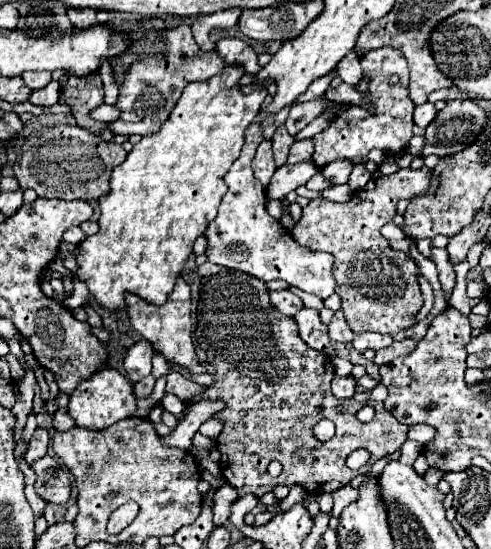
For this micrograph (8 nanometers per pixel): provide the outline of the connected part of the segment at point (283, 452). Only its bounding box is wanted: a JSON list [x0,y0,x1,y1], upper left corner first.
[195,262,407,496]

